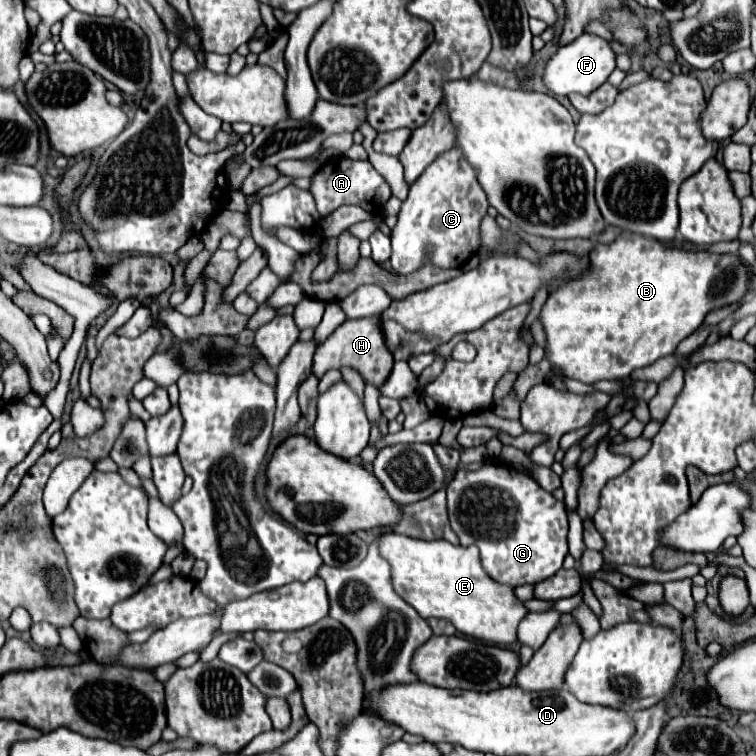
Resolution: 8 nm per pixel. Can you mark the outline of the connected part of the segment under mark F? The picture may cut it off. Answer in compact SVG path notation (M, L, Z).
M584 33L572 45L560 47L554 55L550 55L544 67L544 83L554 95L570 95L570 93L588 95L594 89L598 89L614 69L616 69L616 53L612 51L610 43L598 35Z

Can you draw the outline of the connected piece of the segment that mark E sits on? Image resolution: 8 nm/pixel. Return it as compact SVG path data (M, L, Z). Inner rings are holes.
M390 533L380 539L380 555L392 567L392 583L396 593L424 619L446 619L458 633L496 645L510 645L518 641L516 629L528 609L514 595L512 585L504 585L488 577L480 563L476 545L462 547L444 539L420 541Z

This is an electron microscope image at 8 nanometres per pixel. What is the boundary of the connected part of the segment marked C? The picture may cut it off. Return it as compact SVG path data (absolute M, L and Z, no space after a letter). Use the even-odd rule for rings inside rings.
M454 145L450 151L440 153L428 169L410 185L408 199L402 203L402 209L398 213L398 223L392 229L392 257L390 263L396 273L412 273L422 265L424 259L424 245L432 243L434 245L434 263L442 269L450 267L462 267L478 249L478 231L480 231L480 221L486 215L488 201L486 193L480 187L476 179L476 169L468 163L464 153Z

